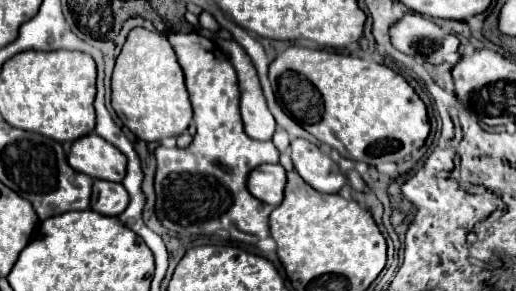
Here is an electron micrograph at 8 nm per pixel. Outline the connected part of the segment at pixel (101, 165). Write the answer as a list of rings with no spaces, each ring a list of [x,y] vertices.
[[[87,134],[73,142],[69,164],[92,179],[121,182],[125,178],[127,158],[97,134]]]

